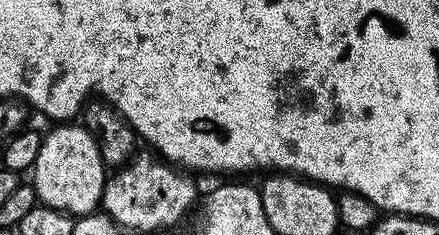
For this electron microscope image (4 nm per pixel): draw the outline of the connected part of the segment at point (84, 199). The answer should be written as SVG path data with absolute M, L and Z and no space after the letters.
M68 121L53 127L56 128L44 135L38 161L30 172L30 182L37 200L43 206L65 211L73 217L91 215L101 206L106 178L106 168L98 153L98 145L87 127L79 122Z

